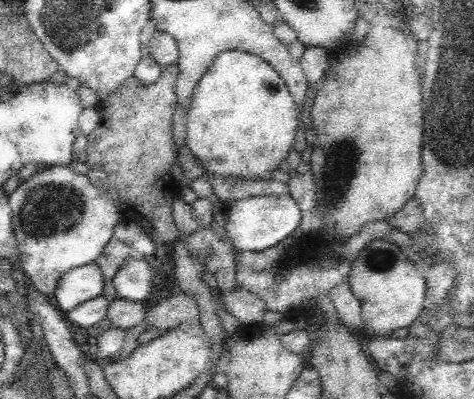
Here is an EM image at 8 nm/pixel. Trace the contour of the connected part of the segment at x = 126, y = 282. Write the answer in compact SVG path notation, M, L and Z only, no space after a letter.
M128 257L116 271L112 281L118 297L133 302L144 301L156 285L156 264Z

